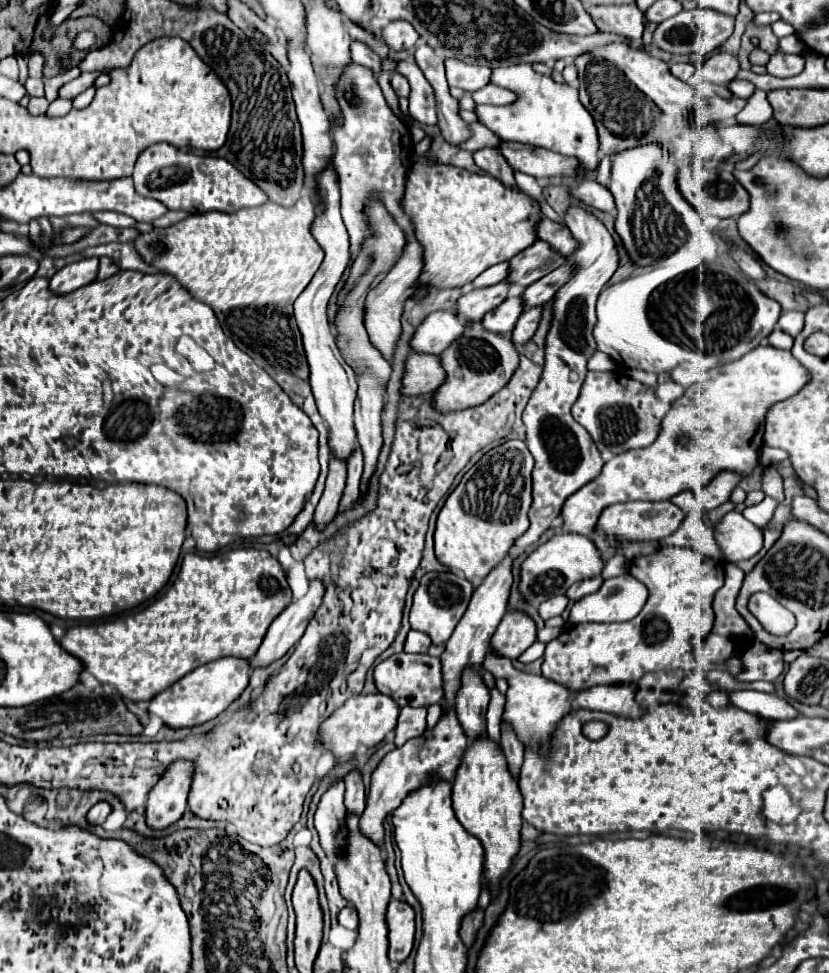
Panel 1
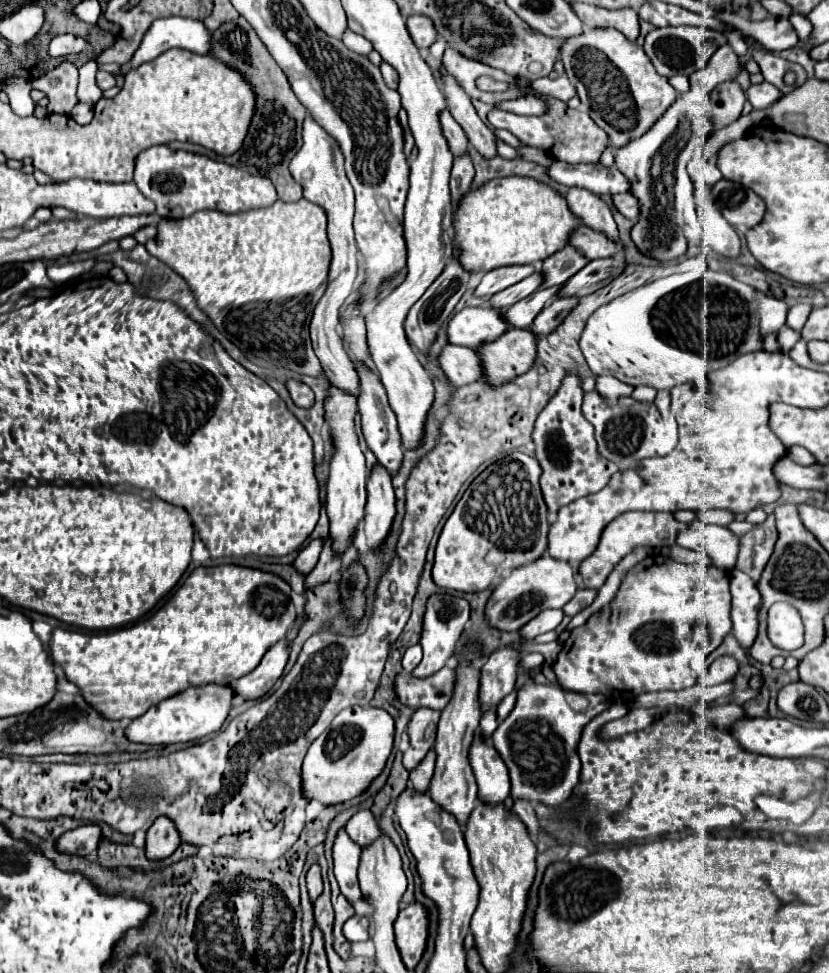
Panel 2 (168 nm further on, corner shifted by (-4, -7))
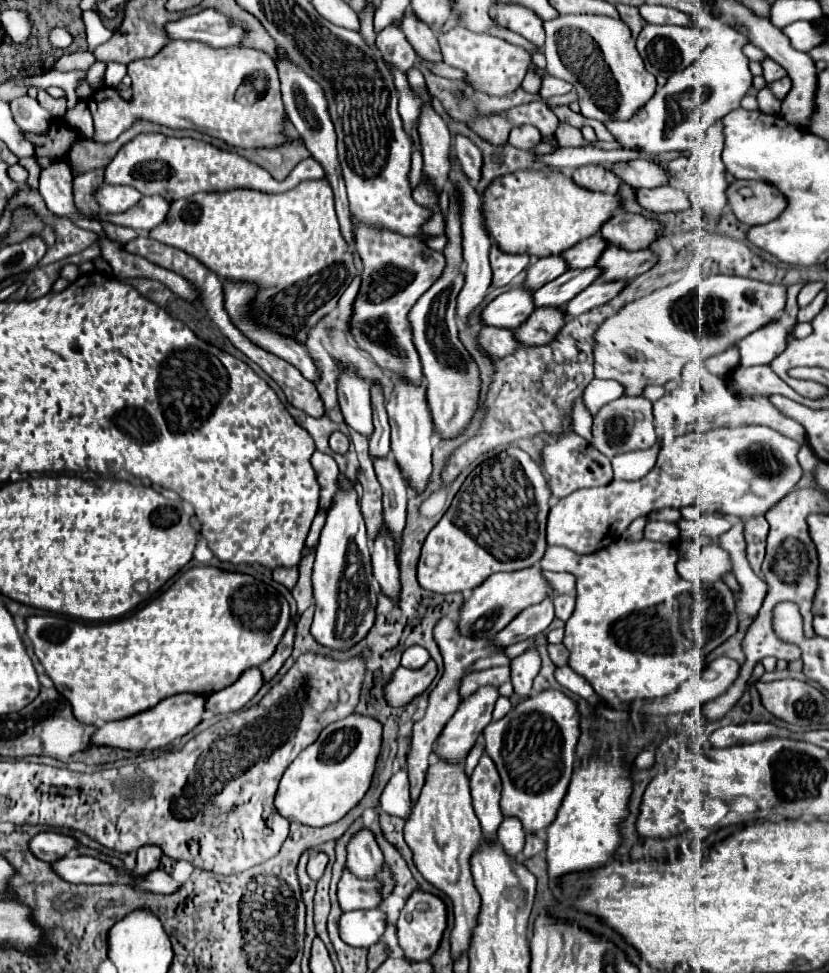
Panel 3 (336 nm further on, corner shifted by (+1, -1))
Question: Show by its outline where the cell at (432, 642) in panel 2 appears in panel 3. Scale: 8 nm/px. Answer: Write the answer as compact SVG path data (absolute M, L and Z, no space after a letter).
M433 659L423 665L423 669L405 669L399 667L385 687L385 697L393 707L407 705L415 695L421 695L437 675L437 663Z

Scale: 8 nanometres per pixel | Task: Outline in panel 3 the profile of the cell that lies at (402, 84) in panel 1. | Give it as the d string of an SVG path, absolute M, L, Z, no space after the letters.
M385 27L377 39L375 45L381 53L381 57L385 59L385 63L389 63L391 67L405 71L415 63L417 53L411 49L411 45L407 43L403 31L399 27Z

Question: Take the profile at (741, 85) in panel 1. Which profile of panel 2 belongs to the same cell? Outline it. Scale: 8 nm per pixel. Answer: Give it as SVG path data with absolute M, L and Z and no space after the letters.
M764 81L760 85L752 85L748 89L746 97L748 97L748 101L752 103L754 109L768 109L774 101L778 101L782 97L782 93L774 85L770 85L770 83Z

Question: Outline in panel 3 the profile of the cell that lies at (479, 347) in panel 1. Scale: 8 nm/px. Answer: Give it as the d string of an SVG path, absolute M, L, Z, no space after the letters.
M541 307L535 309L523 325L515 329L515 337L519 337L521 347L531 347L531 345L547 345L549 341L555 339L559 325L563 325L563 313L559 307Z

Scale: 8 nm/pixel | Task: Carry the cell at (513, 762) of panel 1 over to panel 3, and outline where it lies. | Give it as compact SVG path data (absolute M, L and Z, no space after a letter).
M525 833L525 847L523 847L523 855L525 857L533 857L537 855L541 849L543 849L543 841L539 835L533 835L533 833Z

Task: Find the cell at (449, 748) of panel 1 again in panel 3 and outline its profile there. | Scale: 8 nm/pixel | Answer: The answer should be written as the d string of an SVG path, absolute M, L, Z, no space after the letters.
M383 863L383 873L379 873L379 877L373 877L373 881L379 881L383 885L383 903L385 903L387 897L395 889L395 875L393 875L391 867L387 863Z

